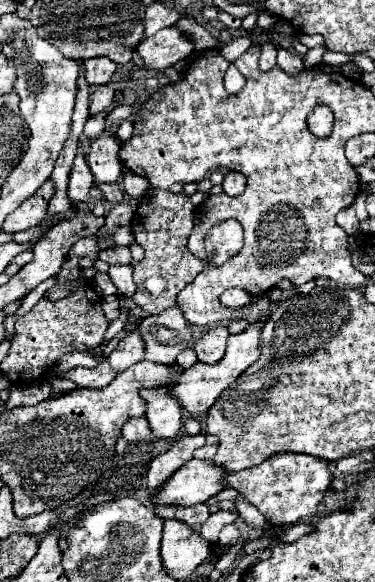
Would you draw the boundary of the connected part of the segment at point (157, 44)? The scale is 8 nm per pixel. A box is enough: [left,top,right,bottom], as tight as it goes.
[136,26,192,72]

